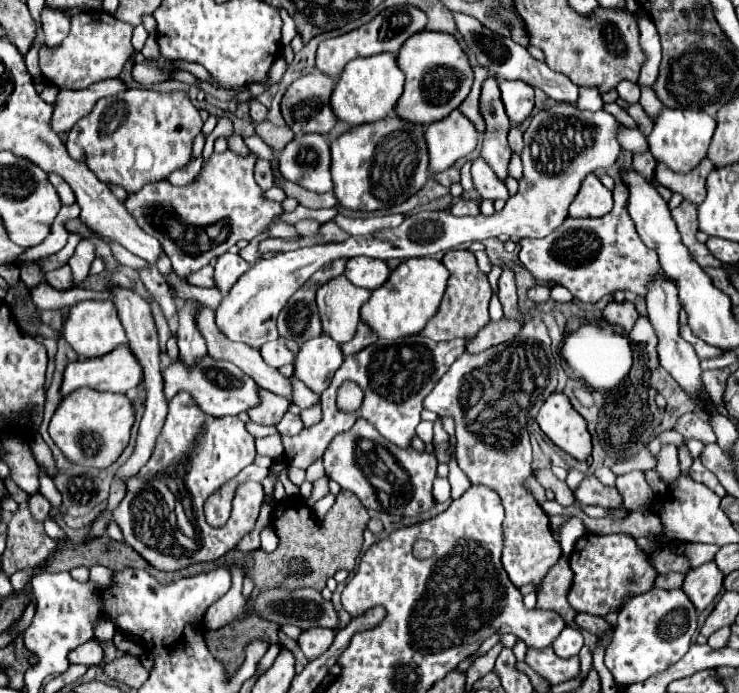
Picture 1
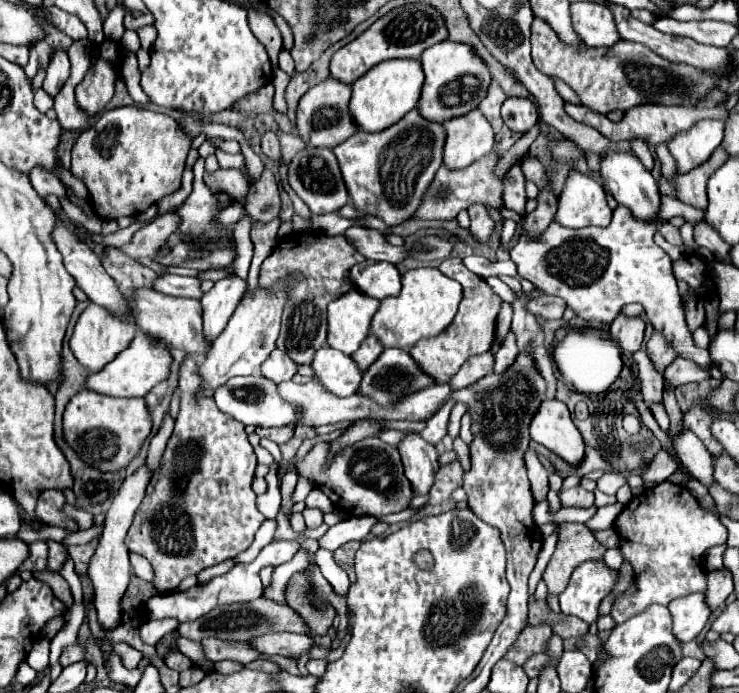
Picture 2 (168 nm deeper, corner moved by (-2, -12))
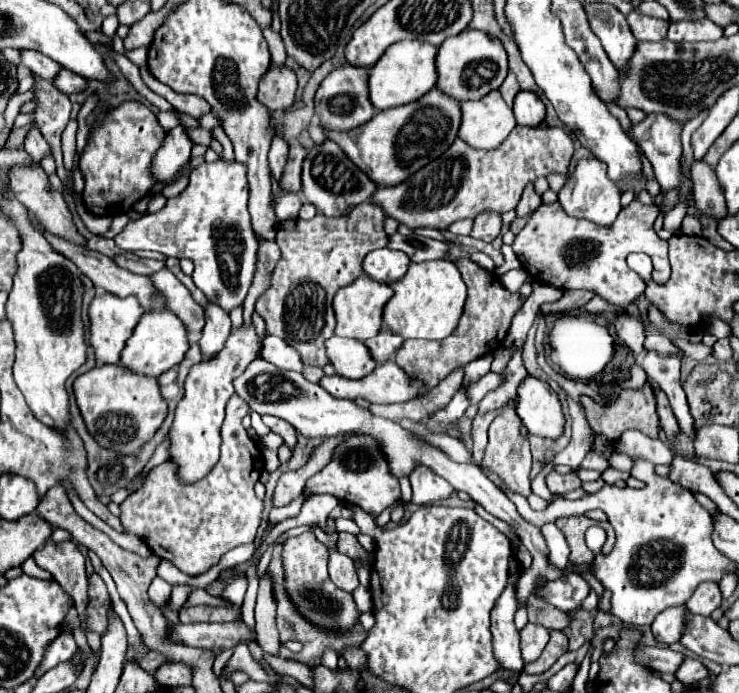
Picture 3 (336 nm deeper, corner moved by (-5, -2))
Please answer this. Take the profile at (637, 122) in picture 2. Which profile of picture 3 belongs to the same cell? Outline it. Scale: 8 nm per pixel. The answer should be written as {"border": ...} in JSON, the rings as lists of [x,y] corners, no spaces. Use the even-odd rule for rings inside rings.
{"border":[[[646,114],[642,122],[630,126],[634,142],[654,166],[656,178],[664,190],[672,190],[680,184],[678,158],[682,154],[682,128],[684,124],[668,114]]]}

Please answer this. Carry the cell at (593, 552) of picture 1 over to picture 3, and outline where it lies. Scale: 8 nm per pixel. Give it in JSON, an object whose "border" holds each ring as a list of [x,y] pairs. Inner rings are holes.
{"border":[[[570,572],[564,578],[558,578],[554,582],[548,582],[546,588],[540,592],[552,606],[572,612],[582,606],[586,596],[590,594],[590,584],[584,580],[582,574]]]}

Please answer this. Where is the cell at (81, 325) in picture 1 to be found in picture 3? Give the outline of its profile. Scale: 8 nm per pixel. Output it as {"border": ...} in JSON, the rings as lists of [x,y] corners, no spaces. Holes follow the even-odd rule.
{"border":[[[106,292],[92,300],[92,304],[88,308],[88,318],[90,318],[88,342],[94,348],[98,364],[116,364],[120,360],[120,352],[122,352],[126,340],[132,336],[142,314],[144,314],[144,310],[142,310],[142,306],[138,306],[136,298],[118,298],[114,294]]]}

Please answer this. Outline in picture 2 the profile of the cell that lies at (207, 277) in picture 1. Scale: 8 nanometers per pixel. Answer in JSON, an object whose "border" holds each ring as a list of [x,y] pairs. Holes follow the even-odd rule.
{"border":[[[163,274],[163,276],[155,278],[153,288],[163,294],[169,294],[169,296],[183,296],[183,298],[195,298],[195,300],[199,300],[203,296],[201,282],[197,278],[189,278],[189,276]]]}

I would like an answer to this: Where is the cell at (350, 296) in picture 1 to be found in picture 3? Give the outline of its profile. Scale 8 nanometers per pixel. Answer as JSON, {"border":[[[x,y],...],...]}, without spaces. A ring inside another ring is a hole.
{"border":[[[364,274],[358,280],[354,280],[350,286],[344,286],[342,290],[338,290],[338,294],[334,296],[334,312],[336,312],[336,322],[338,322],[336,334],[344,338],[354,338],[360,342],[378,334],[382,326],[382,308],[392,294],[394,292],[388,284],[378,284]]]}

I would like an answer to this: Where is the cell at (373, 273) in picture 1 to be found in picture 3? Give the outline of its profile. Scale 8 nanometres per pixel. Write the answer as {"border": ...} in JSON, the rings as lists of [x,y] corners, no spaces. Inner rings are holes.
{"border":[[[380,248],[366,254],[362,268],[368,278],[374,278],[376,282],[382,282],[382,284],[394,284],[404,278],[408,264],[410,264],[410,258],[406,258],[406,254],[390,248]]]}

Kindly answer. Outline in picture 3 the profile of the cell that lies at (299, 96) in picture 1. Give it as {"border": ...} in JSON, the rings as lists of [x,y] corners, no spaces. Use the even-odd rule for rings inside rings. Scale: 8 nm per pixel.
{"border":[[[344,64],[336,70],[332,70],[320,84],[314,96],[314,114],[318,116],[322,128],[326,130],[352,130],[364,122],[368,122],[374,116],[374,108],[368,100],[368,70]]]}

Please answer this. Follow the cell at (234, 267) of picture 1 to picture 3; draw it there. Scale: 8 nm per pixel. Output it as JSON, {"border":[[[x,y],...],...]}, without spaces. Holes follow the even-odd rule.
{"border":[[[208,302],[206,304],[206,326],[198,342],[204,358],[210,358],[212,354],[218,354],[218,350],[222,350],[224,340],[230,334],[230,328],[232,328],[232,322],[230,322],[228,312],[222,310],[216,302]]]}

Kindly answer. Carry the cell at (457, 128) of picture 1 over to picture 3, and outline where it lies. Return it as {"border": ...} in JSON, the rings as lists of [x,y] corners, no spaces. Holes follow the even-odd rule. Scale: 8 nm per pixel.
{"border":[[[498,90],[476,102],[460,102],[462,124],[458,138],[472,148],[494,148],[516,126],[512,108],[508,108]]]}

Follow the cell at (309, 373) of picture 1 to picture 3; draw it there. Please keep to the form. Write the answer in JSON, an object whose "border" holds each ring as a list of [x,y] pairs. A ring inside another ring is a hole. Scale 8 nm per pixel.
{"border":[[[332,336],[326,342],[326,354],[336,372],[344,378],[358,380],[376,368],[376,362],[370,358],[370,352],[360,340]]]}

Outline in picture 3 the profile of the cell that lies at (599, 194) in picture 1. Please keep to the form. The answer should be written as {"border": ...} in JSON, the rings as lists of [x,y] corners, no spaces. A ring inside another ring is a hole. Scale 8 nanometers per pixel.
{"border":[[[582,158],[576,162],[576,168],[572,170],[564,188],[560,190],[558,202],[562,204],[562,208],[568,216],[586,218],[586,220],[592,220],[594,224],[602,224],[602,226],[612,224],[622,208],[620,188],[614,186],[614,182],[610,182],[606,178],[606,166],[602,166],[602,162],[590,160],[590,158]]]}

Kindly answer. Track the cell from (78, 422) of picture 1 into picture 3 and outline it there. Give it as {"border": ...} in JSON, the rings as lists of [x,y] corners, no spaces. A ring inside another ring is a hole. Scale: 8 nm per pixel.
{"border":[[[100,366],[74,380],[74,396],[90,436],[106,450],[118,454],[136,454],[160,428],[168,406],[160,396],[156,378],[130,374],[122,366]]]}

